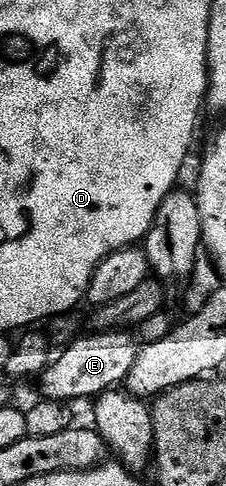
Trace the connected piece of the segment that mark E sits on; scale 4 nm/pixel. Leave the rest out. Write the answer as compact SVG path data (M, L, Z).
M127 330L89 332L78 336L57 354L58 358L56 355L50 361L49 367L41 374L40 397L70 404L77 404L80 398L96 399L98 394L106 394L128 379L131 368L135 368L138 349L138 339Z

